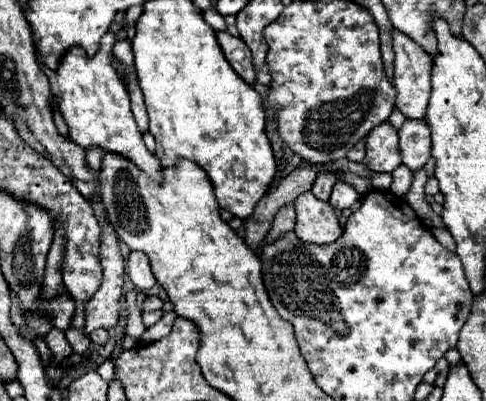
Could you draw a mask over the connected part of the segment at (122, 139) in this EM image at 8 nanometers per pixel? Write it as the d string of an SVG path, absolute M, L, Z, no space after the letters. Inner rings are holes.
M108 31L102 37L100 49L94 57L88 57L82 47L72 47L60 61L58 71L50 71L42 65L52 93L58 95L62 117L70 129L70 139L82 149L102 149L102 153L116 153L132 161L138 169L142 169L148 177L162 181L162 165L156 155L152 155L142 135L136 127L136 121L130 111L130 97L112 67L112 45L116 35Z

